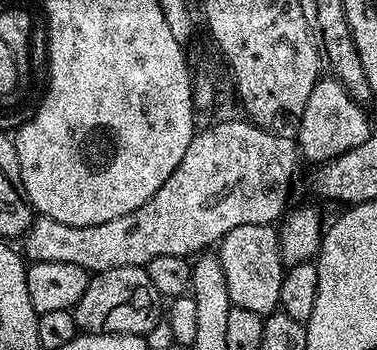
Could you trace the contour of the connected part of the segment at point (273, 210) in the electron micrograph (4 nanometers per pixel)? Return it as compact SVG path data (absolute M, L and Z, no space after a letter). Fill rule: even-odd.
M242 119L223 120L204 132L203 129L196 131L189 142L189 150L185 150L185 158L181 158L177 170L165 178L165 186L161 186L145 206L121 218L113 218L113 222L101 222L97 226L65 226L65 222L36 219L21 240L26 259L31 262L73 262L91 274L110 268L138 268L161 254L190 257L202 253L222 240L229 230L237 230L237 226L274 225L289 208L287 195L291 192L291 179L301 165L299 146L292 137L290 140L287 136L278 136L271 132L275 130Z

